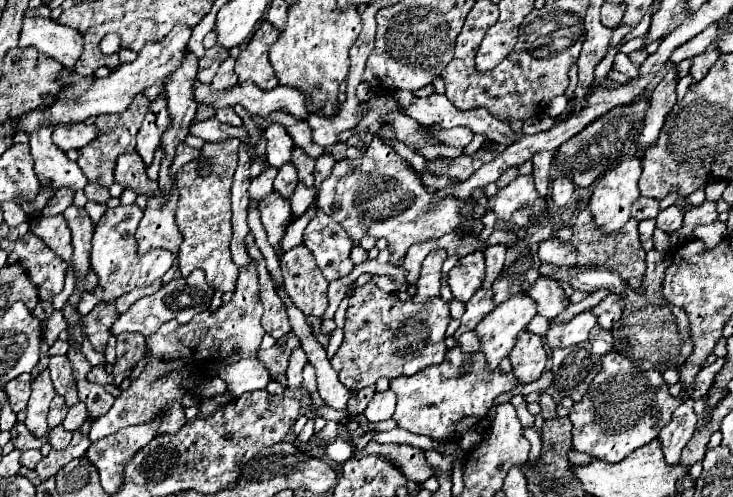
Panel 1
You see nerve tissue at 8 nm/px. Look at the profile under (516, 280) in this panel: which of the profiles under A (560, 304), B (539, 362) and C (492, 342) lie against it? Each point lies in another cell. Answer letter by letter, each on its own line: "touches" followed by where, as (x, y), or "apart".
A: touches (530, 283)
B: apart
C: touches (509, 297)

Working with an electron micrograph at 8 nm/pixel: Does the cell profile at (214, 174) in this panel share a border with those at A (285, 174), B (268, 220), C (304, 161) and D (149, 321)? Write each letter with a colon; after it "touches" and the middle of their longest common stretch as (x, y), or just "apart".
A: apart
B: apart
C: apart
D: touches (204, 277)

